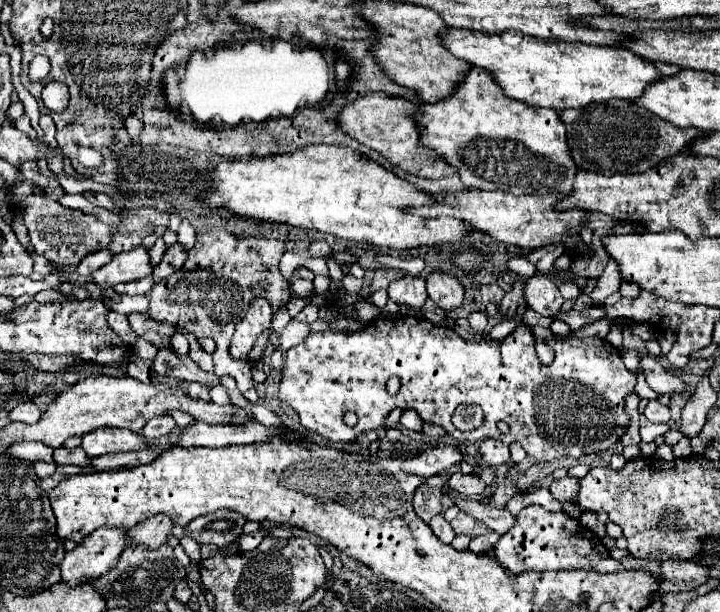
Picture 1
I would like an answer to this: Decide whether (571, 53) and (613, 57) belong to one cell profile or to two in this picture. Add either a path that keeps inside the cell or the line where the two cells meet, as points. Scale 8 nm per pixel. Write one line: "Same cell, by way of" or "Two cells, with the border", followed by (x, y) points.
Same cell, by way of (592, 63)

